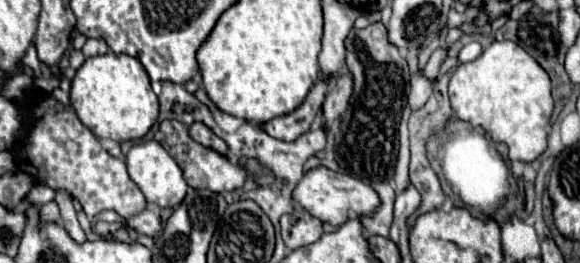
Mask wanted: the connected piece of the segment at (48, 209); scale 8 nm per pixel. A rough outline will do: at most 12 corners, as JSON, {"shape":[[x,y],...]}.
{"shape":[[56,201],[46,203],[40,209],[42,223],[60,221]]}

